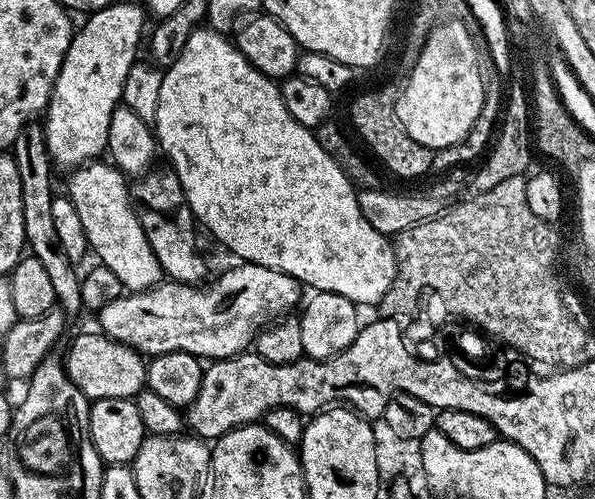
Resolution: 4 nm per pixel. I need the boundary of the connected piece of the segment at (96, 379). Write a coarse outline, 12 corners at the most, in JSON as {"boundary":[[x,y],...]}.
{"boundary":[[104,333],[77,335],[63,362],[91,401],[133,399],[141,352]]}

